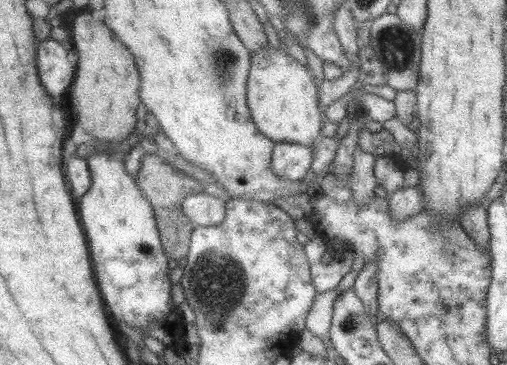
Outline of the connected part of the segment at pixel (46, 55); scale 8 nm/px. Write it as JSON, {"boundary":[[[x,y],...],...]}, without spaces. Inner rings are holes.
{"boundary":[[[50,37],[36,43],[35,63],[39,81],[53,102],[60,104],[65,94],[69,94],[74,78],[76,63],[66,60],[66,50],[58,41]]]}

